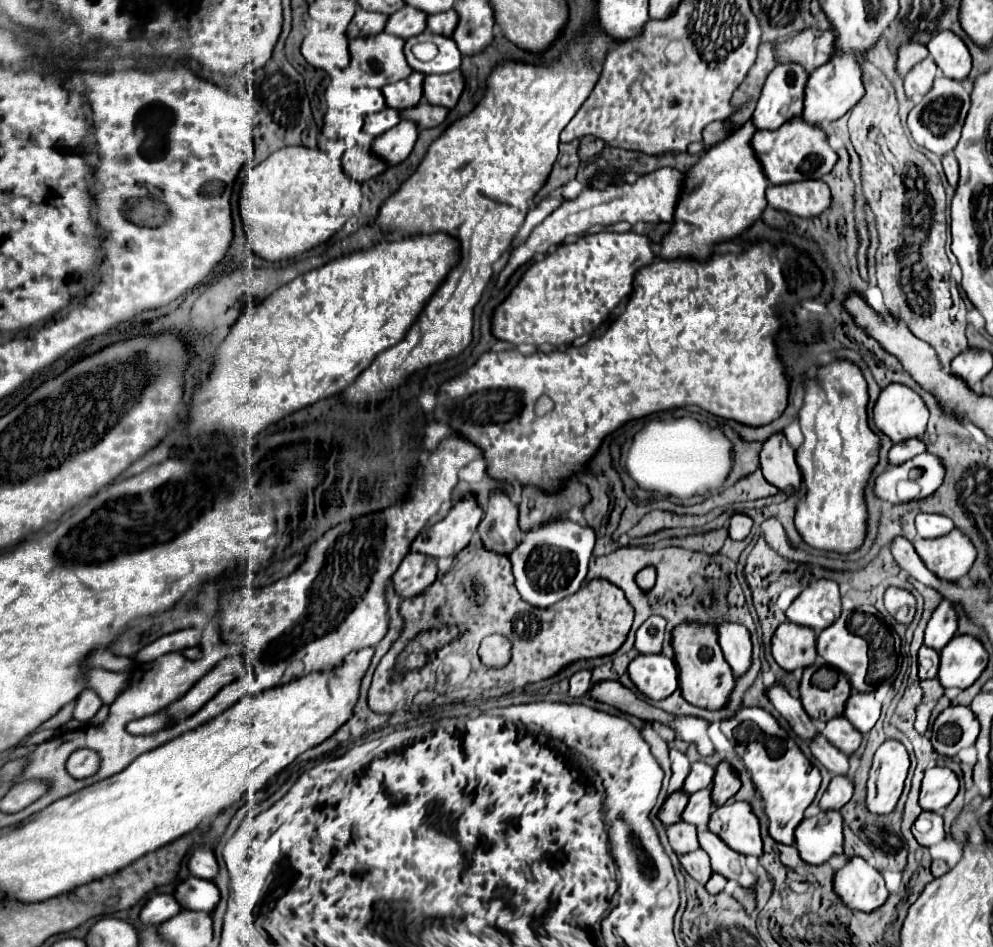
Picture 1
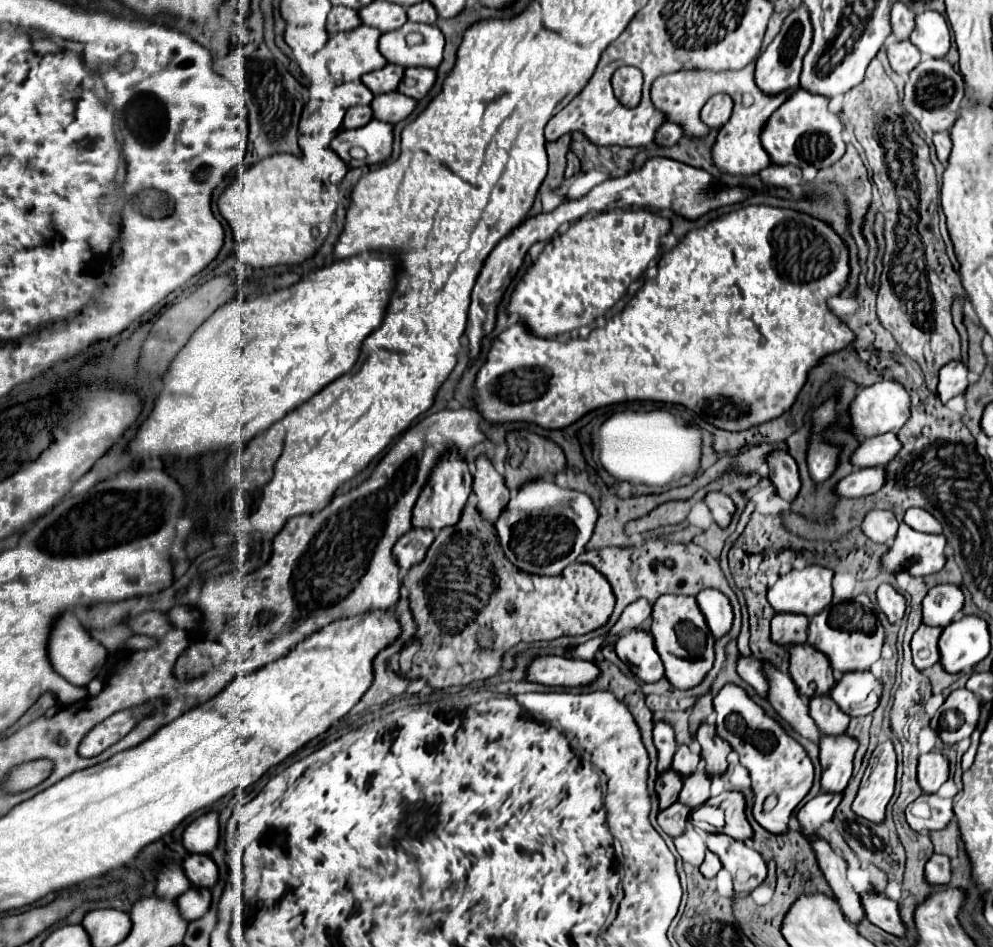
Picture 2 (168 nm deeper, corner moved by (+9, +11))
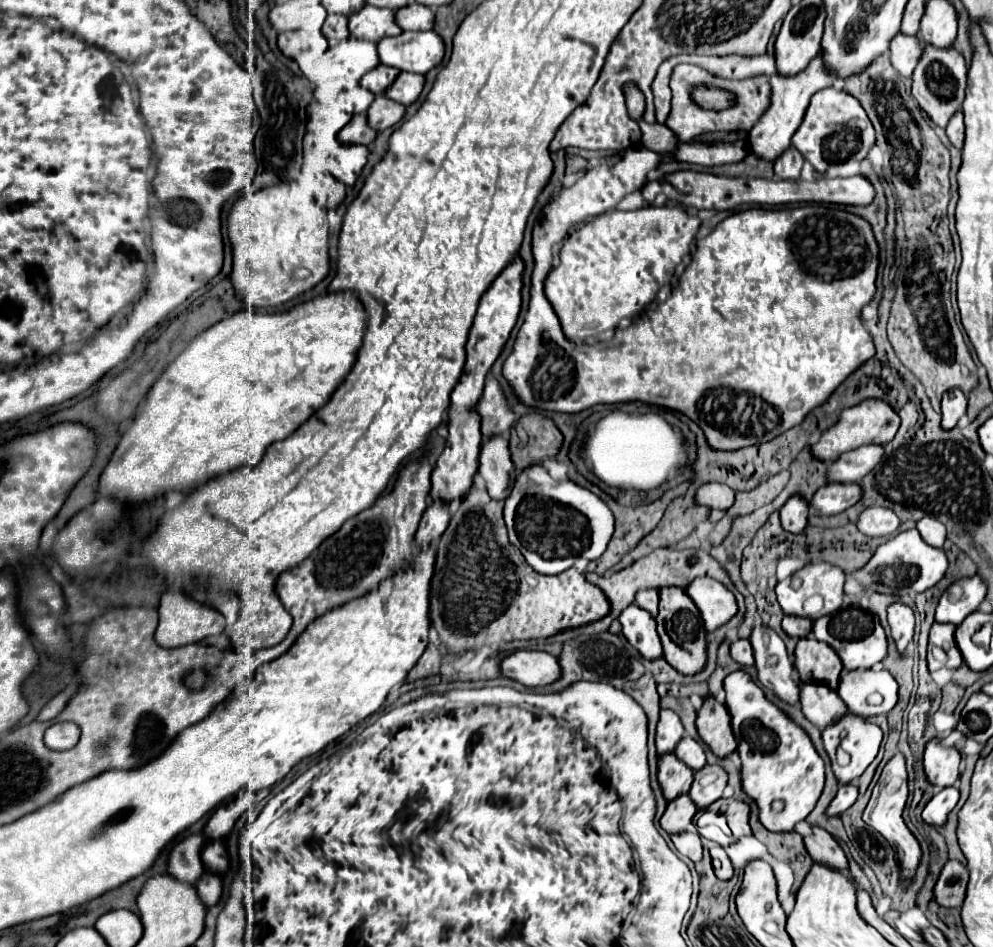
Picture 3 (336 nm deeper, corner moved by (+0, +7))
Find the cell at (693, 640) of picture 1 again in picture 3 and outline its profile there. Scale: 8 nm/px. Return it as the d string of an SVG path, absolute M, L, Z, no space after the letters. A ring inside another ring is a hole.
M667 587L659 591L659 615L657 633L663 641L665 661L681 675L697 675L707 665L707 631L703 629L703 619L697 605L691 601L683 589Z

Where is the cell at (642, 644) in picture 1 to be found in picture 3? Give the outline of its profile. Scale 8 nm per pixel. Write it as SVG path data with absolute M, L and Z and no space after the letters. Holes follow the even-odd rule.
M647 589L647 591L637 595L635 603L639 605L639 609L645 609L655 619L657 617L657 605L659 605L659 591L657 589Z

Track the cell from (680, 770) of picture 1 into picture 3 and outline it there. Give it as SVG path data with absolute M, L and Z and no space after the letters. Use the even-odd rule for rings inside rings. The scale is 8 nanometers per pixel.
M663 709L657 725L657 755L673 753L677 743L683 739L683 733L685 729L681 719L673 711Z

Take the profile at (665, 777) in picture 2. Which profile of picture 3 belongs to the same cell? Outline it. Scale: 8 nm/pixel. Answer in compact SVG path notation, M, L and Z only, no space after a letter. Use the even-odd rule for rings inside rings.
M673 753L659 757L659 785L667 801L689 793L691 783L693 771L687 765L683 765L683 761L679 761Z

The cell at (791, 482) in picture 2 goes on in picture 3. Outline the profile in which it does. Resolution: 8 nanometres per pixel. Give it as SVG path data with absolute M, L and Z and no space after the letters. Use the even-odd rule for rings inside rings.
M799 493L791 495L787 503L781 507L783 529L791 533L801 533L807 525L807 509L809 509L809 503Z

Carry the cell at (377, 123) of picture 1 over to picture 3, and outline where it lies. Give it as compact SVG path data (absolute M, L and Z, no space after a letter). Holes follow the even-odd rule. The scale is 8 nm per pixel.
M355 115L339 133L341 143L361 143L361 145L371 145L377 137L377 131L369 127L365 115Z

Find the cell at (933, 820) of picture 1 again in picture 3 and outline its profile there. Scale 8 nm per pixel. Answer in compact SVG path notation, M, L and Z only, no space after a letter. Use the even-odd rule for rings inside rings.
M945 787L933 795L933 799L925 805L921 819L927 825L941 827L947 821L947 815L953 811L953 807L959 801L959 789L957 787Z

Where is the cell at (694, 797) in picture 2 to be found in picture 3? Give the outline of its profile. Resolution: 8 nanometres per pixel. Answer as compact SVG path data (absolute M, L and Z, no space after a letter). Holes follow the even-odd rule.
M705 765L701 771L697 771L689 797L699 809L705 809L713 801L721 799L725 785L727 785L727 773L719 765Z

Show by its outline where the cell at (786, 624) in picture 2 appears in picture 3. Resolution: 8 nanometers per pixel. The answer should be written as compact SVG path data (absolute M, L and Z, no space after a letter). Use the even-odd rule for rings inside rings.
M787 615L783 617L783 631L789 635L789 637L795 637L795 639L801 639L801 637L807 637L813 629L813 621L811 619L805 619L805 617L793 617L793 615Z

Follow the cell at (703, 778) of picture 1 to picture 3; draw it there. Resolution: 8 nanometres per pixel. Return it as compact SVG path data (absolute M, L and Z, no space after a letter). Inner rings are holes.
M683 737L681 743L677 745L675 749L675 755L687 765L691 767L693 771L699 771L705 767L705 753L703 753L703 747L691 739L691 737Z

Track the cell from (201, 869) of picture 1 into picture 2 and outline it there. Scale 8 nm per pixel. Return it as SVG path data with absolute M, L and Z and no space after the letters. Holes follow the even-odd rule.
M208 811L186 827L184 847L188 849L188 853L210 853L218 843L218 835L218 811Z

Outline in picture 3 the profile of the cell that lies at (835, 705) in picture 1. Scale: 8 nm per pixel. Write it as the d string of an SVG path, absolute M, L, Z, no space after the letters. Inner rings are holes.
M805 637L799 639L795 649L795 669L803 683L823 683L837 689L841 659L827 643Z

